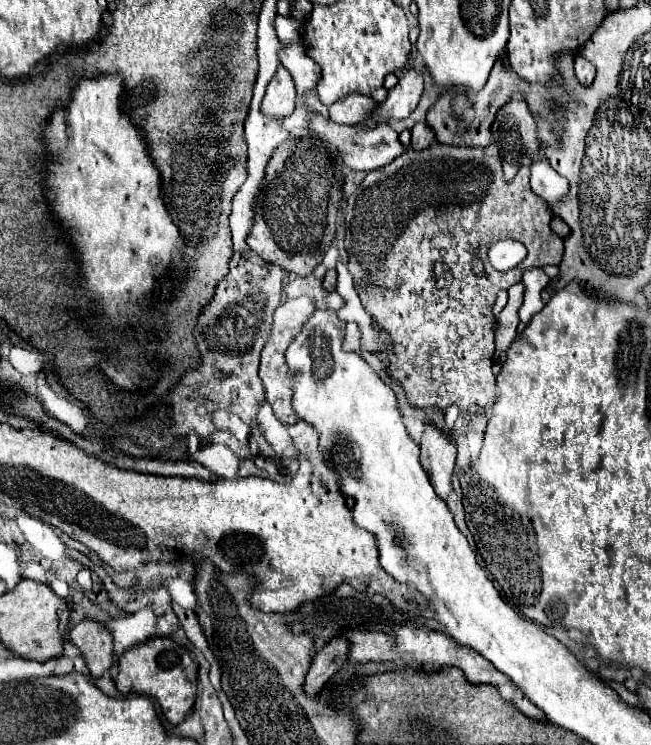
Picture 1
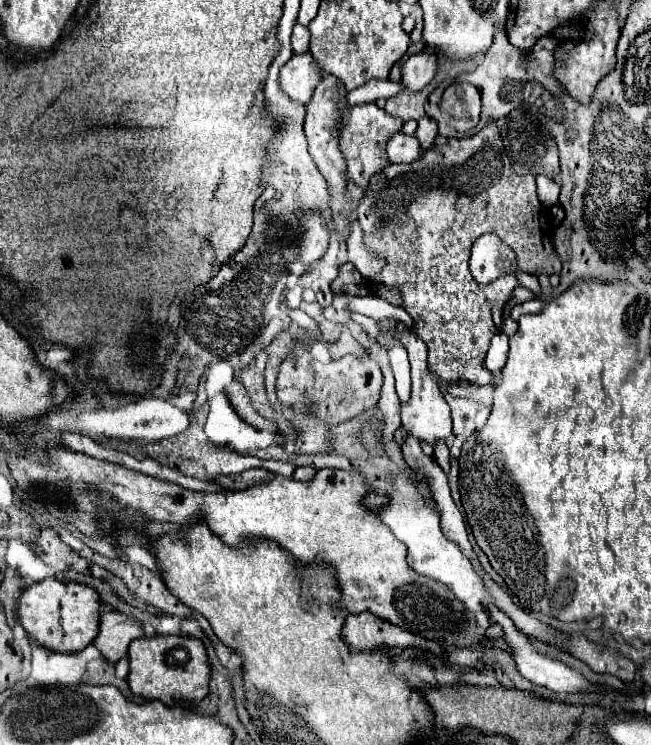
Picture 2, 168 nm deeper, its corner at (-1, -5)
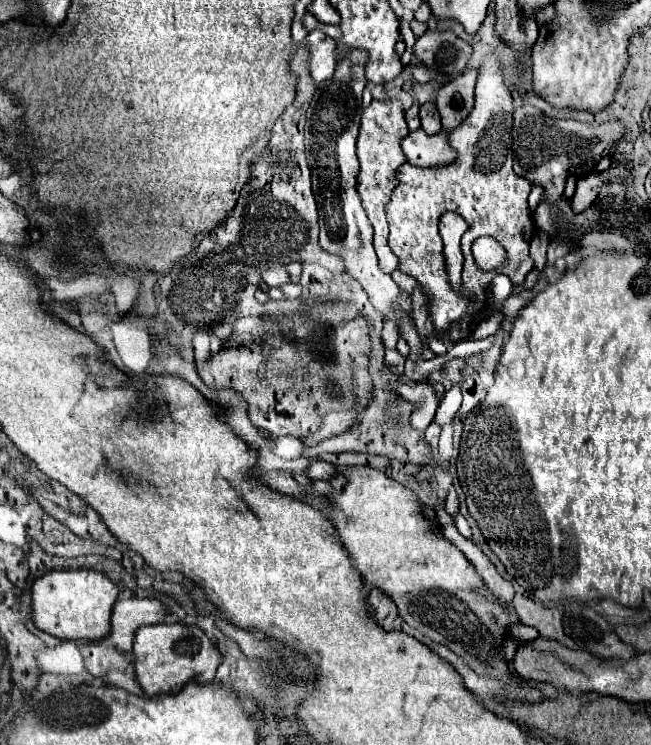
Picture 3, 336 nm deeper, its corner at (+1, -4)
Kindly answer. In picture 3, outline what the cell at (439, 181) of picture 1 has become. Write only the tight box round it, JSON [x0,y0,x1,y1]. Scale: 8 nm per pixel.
[386,51,534,331]

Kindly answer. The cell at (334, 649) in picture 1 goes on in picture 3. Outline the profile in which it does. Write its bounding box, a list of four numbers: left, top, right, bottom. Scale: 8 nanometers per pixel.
[368,587,398,629]

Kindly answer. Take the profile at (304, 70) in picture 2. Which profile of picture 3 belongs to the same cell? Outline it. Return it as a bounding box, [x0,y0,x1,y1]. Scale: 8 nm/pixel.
[308,29,338,83]

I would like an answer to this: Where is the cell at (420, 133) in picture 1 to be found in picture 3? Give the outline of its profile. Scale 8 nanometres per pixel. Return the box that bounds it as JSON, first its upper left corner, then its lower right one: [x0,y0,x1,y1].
[420,101,442,135]

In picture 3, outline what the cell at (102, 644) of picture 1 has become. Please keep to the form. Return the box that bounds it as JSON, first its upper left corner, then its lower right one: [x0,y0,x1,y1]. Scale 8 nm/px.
[108,597,168,651]

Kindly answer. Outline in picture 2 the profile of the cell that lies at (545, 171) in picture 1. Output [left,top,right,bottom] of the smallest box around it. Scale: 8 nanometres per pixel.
[536,174,560,208]

